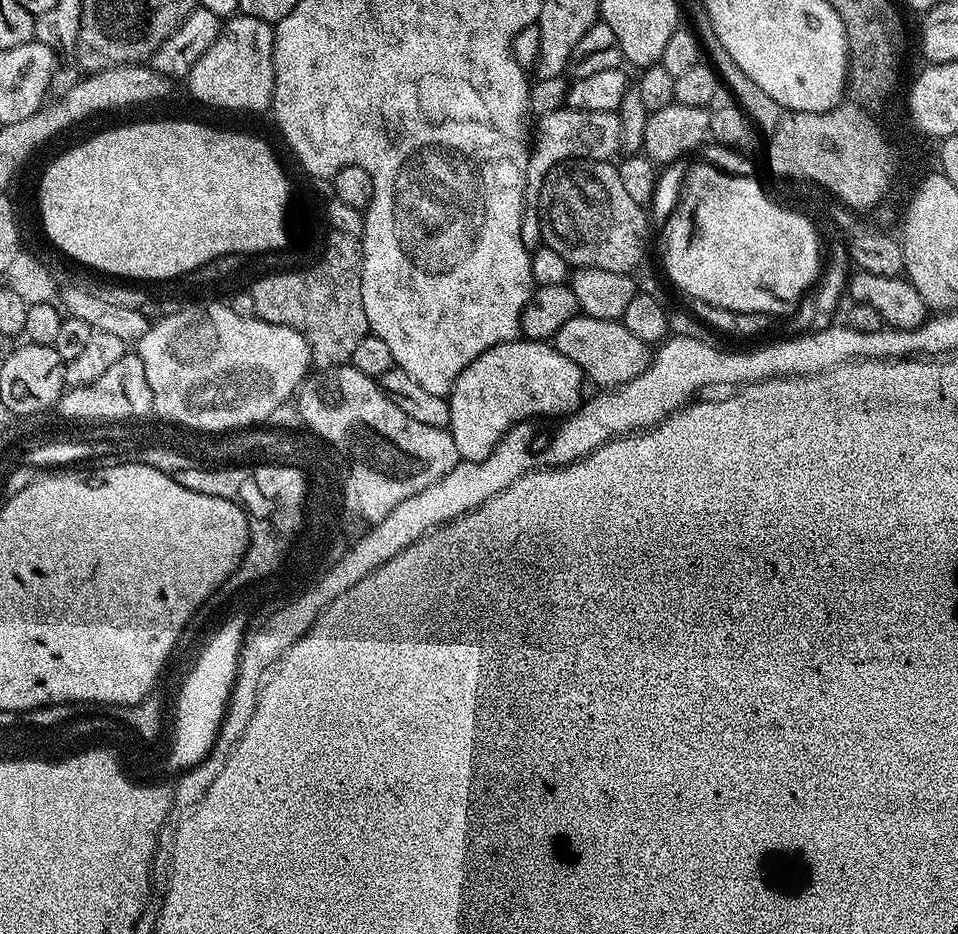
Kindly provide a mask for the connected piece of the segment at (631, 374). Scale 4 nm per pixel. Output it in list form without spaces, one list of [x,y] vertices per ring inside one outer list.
[[[577,314],[558,330],[554,338],[554,347],[570,362],[580,367],[581,373],[588,376],[597,384],[597,389],[611,390],[620,388],[626,382],[630,382],[642,374],[652,362],[653,349],[642,338],[630,334],[626,326],[619,320],[603,320],[602,318],[590,318],[583,314]]]

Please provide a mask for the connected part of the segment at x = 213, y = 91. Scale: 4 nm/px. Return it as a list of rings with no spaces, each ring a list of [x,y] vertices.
[[[233,15],[223,21],[214,46],[194,62],[186,77],[188,92],[200,104],[229,108],[232,112],[264,112],[272,107],[274,94],[274,28],[262,18]]]

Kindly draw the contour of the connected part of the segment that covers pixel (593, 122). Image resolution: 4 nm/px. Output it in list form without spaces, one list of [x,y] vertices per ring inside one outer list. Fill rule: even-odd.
[[[567,106],[539,117],[534,124],[534,135],[530,140],[526,190],[524,191],[524,217],[522,218],[522,242],[528,249],[541,247],[540,239],[540,191],[544,176],[551,168],[565,164],[568,160],[607,160],[617,155],[620,142],[620,118],[616,112],[591,112],[574,110]]]

